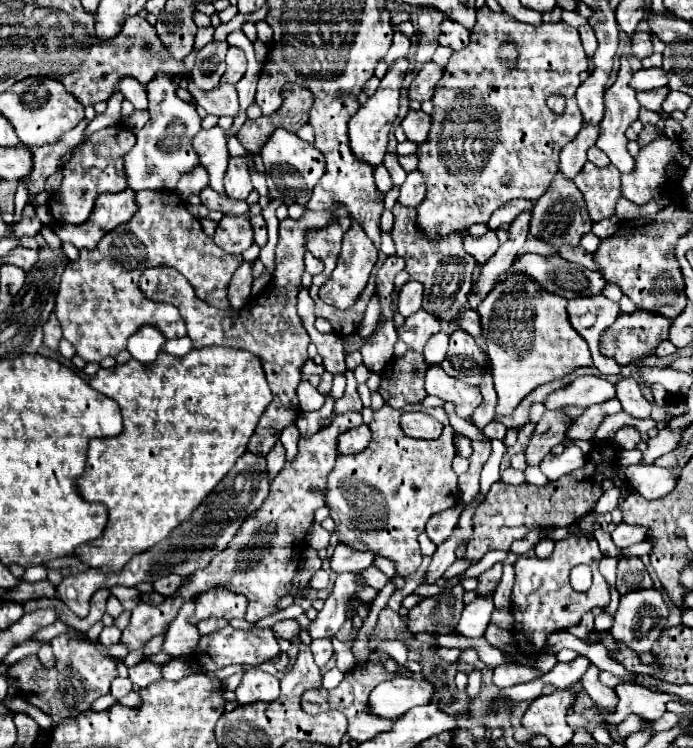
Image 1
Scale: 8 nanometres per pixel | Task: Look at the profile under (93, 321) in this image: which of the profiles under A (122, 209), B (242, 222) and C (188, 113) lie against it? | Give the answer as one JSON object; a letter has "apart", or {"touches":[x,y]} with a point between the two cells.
{"A":{"touches":[115,228]},"B":{"touches":[224,249]},"C":{"touches":[155,189]}}

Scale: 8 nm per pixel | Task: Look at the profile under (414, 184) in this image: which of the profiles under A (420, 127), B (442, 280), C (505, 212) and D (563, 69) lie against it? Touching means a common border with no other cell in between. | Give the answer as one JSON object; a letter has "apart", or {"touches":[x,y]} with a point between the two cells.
{"A":"apart","B":{"touches":[405,206]},"C":"apart","D":{"touches":[425,186]}}

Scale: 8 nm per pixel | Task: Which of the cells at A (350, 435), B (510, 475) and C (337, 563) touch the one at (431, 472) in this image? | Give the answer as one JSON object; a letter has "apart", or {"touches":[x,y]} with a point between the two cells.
{"A":{"touches":[364,449]},"B":"apart","C":{"touches":[357,549]}}

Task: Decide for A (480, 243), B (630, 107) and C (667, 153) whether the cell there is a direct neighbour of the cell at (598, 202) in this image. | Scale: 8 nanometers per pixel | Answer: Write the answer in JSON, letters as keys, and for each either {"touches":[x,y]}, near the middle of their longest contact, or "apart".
{"A":"apart","B":{"touches":[616,168]},"C":{"touches":[620,186]}}

